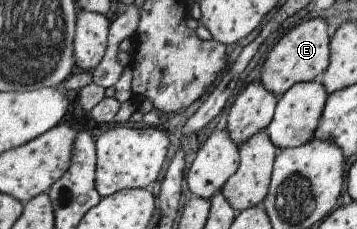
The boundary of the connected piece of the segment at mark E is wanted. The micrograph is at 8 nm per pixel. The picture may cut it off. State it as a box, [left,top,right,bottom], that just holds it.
[262,19,330,97]

